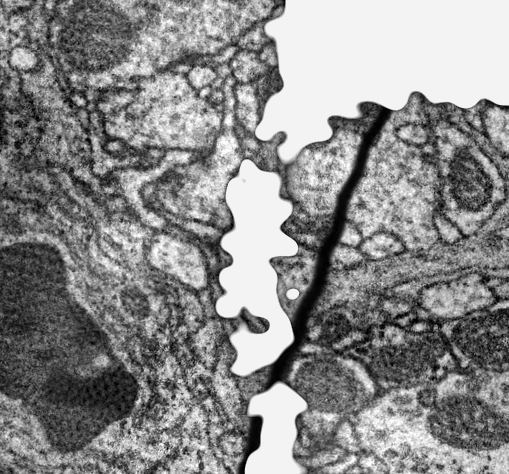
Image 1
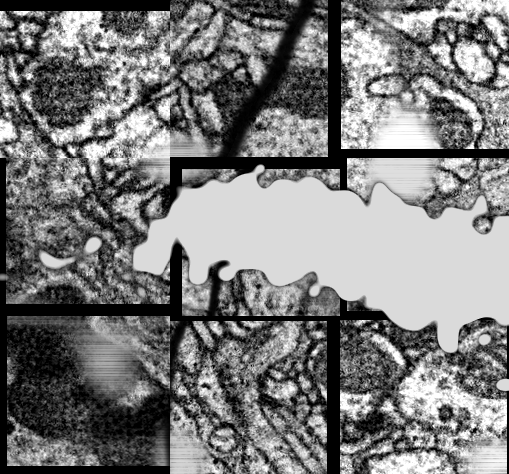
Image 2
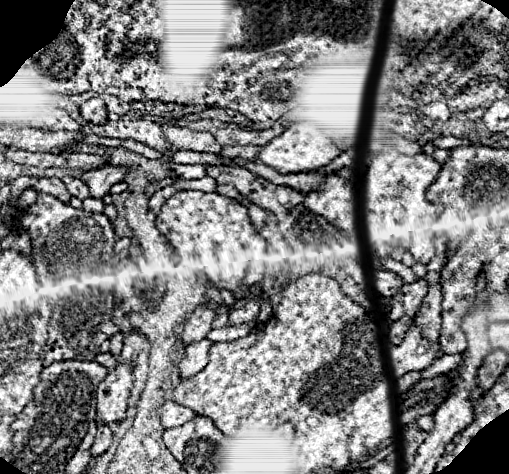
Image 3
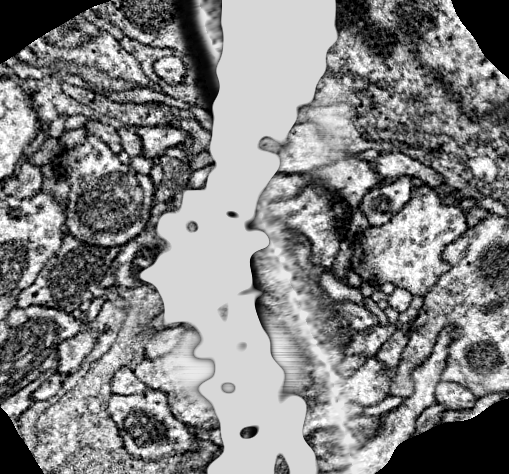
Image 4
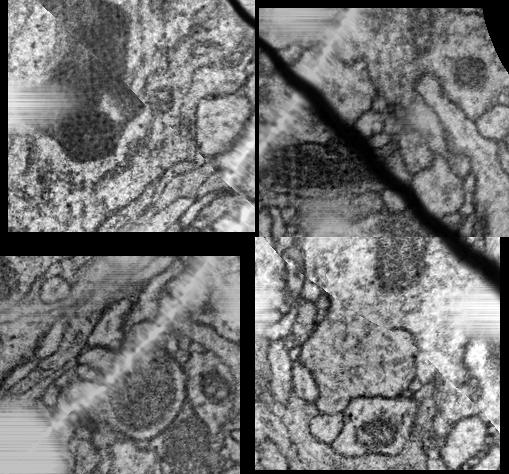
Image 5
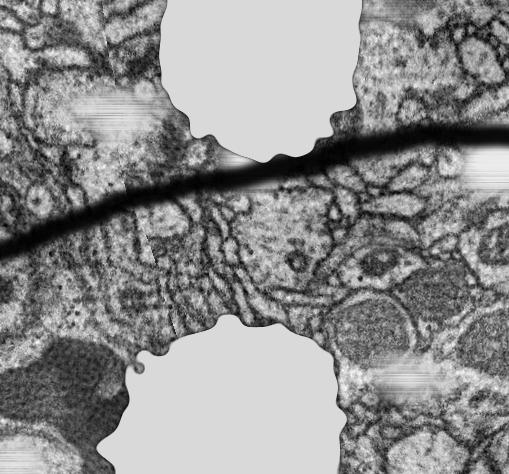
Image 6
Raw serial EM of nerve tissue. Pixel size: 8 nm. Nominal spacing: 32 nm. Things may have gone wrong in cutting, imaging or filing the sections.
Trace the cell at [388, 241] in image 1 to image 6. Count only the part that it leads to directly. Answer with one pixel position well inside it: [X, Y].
[407, 181]

